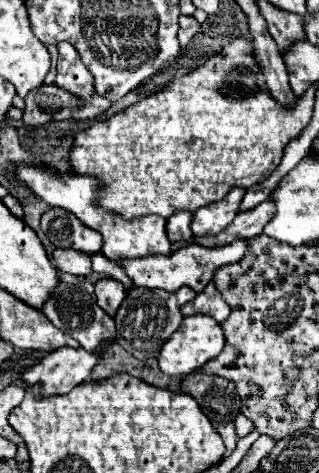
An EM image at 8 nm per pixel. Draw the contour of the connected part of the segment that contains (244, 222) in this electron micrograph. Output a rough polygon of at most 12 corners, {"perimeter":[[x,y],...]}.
{"perimeter":[[265,200],[239,212],[233,224],[217,236],[195,236],[205,248],[249,240],[263,232],[275,204]]}

